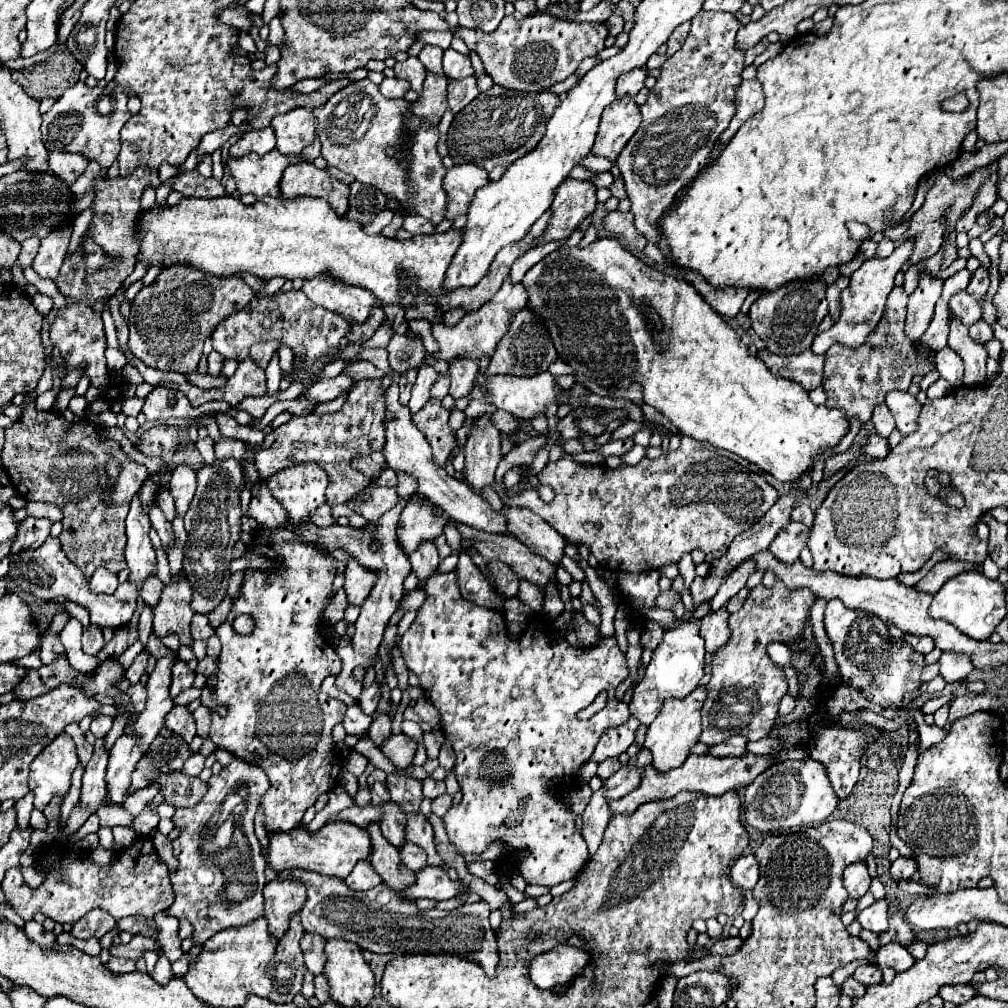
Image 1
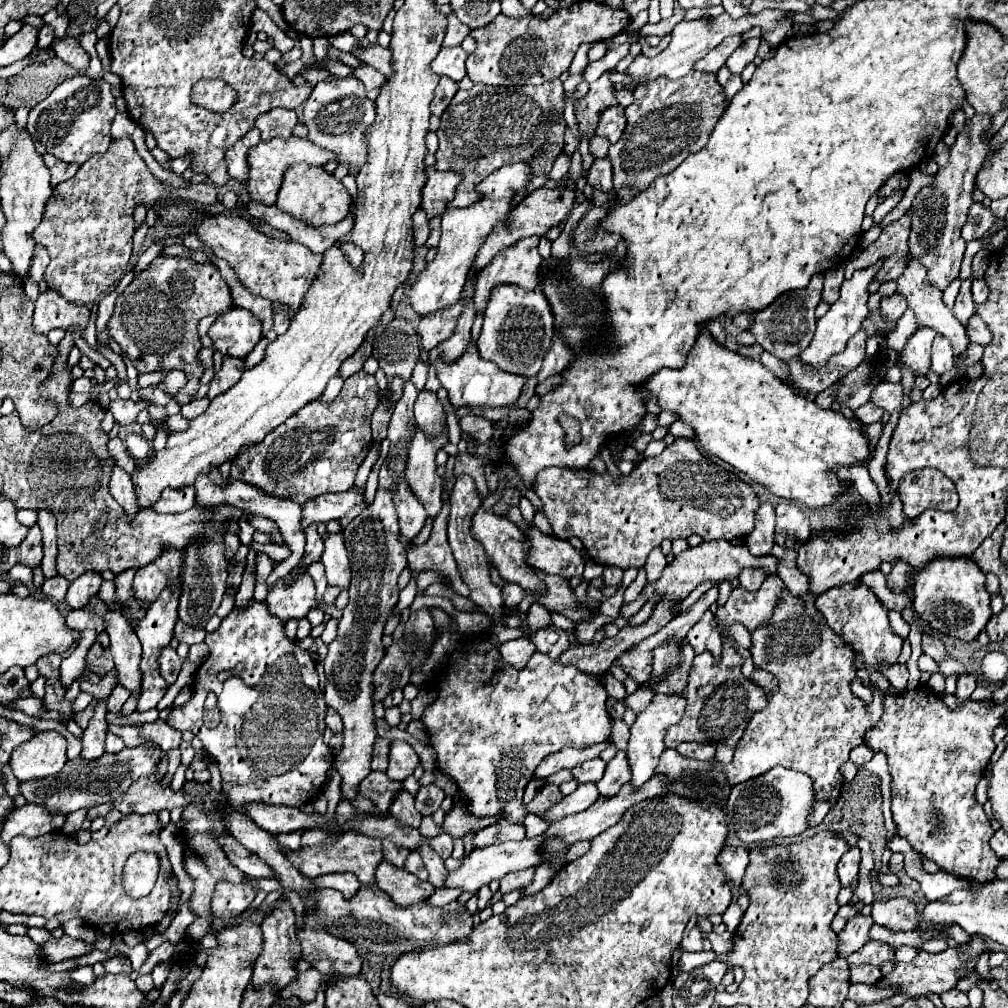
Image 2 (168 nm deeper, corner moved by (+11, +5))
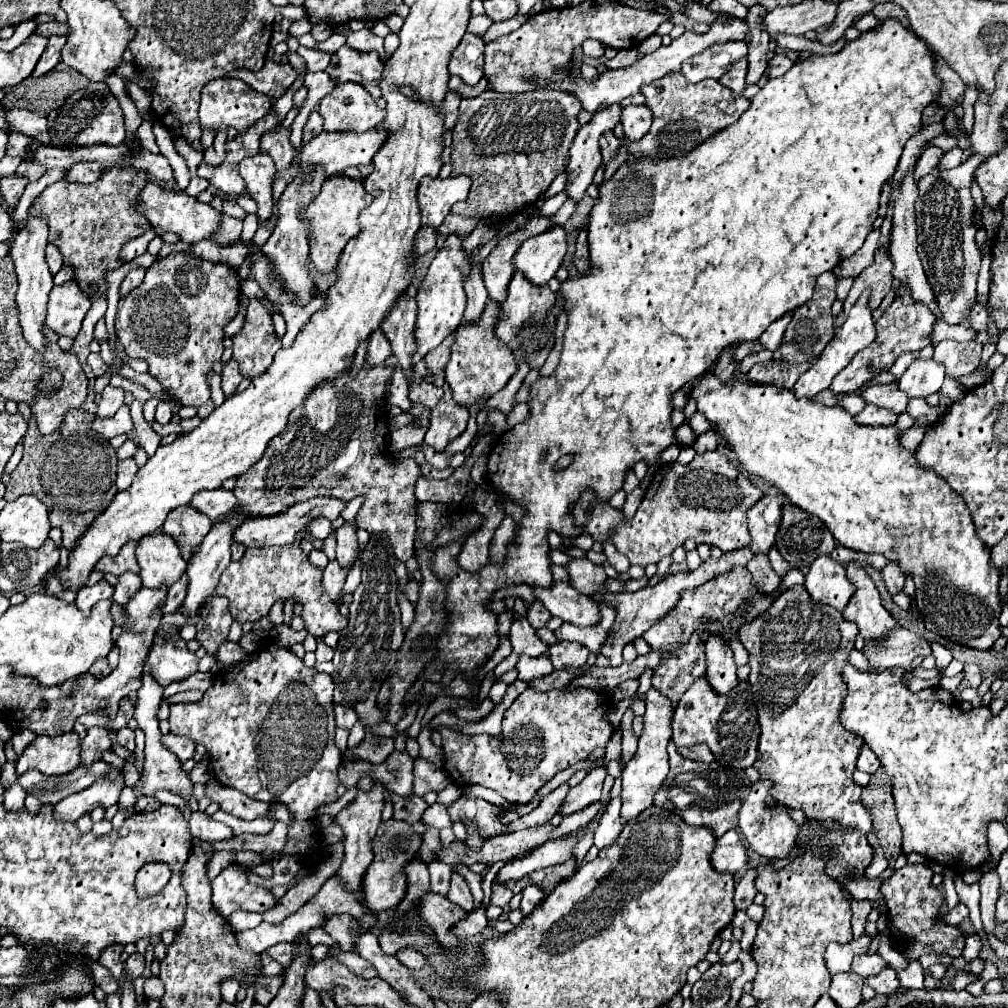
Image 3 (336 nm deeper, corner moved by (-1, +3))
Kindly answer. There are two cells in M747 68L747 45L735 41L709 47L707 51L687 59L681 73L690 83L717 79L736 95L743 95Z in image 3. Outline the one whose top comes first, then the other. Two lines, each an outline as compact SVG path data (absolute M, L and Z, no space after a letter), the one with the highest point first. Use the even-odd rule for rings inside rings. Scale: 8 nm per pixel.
M735 41L719 44L687 59L681 73L690 83L698 83L707 78L720 80L742 58L747 58L745 43Z
M742 58L736 61L735 65L732 65L727 73L719 80L720 84L730 88L736 95L743 95L744 88L746 87L746 74L748 68L747 58Z

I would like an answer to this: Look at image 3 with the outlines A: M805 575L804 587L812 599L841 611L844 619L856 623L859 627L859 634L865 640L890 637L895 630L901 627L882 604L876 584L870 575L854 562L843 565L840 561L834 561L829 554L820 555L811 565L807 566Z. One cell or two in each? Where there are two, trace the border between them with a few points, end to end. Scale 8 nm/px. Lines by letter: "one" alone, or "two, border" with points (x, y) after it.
A: two, border (845, 565), (847, 578), (855, 589), (841, 611)

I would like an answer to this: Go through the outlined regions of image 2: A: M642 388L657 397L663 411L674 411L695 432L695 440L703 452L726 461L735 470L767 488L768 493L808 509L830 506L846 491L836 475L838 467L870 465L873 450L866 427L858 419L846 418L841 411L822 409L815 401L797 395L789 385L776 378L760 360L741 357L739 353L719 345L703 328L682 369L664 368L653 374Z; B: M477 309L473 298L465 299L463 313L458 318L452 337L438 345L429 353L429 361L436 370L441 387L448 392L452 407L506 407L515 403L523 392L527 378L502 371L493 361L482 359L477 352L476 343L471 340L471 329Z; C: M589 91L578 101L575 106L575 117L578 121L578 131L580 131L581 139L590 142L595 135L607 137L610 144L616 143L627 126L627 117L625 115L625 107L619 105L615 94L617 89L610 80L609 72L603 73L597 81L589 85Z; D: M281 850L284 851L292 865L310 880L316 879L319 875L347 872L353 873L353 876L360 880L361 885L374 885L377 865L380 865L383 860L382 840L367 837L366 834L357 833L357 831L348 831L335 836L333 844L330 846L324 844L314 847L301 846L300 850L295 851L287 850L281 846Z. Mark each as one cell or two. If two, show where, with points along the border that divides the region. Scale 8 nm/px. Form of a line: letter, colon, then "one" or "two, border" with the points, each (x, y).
A: one
B: two, border (471, 340), (457, 358), (449, 361), (438, 354), (430, 362)
C: two, border (618, 104), (606, 108), (598, 116), (596, 120), (596, 134)
D: one

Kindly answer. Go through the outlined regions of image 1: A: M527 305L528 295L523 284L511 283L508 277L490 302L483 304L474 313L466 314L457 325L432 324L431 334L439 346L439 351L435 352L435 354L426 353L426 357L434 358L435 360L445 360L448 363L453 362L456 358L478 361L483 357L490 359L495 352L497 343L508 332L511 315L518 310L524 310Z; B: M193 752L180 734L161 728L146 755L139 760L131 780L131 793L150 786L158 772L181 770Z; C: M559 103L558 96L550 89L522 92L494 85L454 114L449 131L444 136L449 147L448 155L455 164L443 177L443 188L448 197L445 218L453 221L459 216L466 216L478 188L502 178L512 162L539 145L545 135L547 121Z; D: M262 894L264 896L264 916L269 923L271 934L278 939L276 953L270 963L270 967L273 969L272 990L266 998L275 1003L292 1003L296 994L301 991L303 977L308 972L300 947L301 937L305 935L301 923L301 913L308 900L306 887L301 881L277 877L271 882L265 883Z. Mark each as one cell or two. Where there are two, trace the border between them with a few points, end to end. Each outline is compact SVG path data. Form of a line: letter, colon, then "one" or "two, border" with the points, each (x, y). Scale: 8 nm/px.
A: one
B: one
C: two, border (455, 165), (463, 162), (479, 165), (487, 172), (487, 177), (490, 180)
D: two, border (302, 911), (296, 912), (289, 919), (287, 929), (278, 939)

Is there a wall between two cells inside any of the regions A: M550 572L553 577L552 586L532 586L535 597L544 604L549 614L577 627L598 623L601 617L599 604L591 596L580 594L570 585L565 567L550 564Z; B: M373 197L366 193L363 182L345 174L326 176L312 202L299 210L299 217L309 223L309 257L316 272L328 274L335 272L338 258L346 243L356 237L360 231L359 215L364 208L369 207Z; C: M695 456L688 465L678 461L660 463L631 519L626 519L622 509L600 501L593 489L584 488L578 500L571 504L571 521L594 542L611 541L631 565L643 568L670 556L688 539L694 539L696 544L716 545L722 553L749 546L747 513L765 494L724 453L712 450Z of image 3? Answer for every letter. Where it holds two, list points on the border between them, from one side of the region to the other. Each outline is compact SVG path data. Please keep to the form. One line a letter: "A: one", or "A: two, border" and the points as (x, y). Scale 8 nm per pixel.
A: one
B: one
C: one

